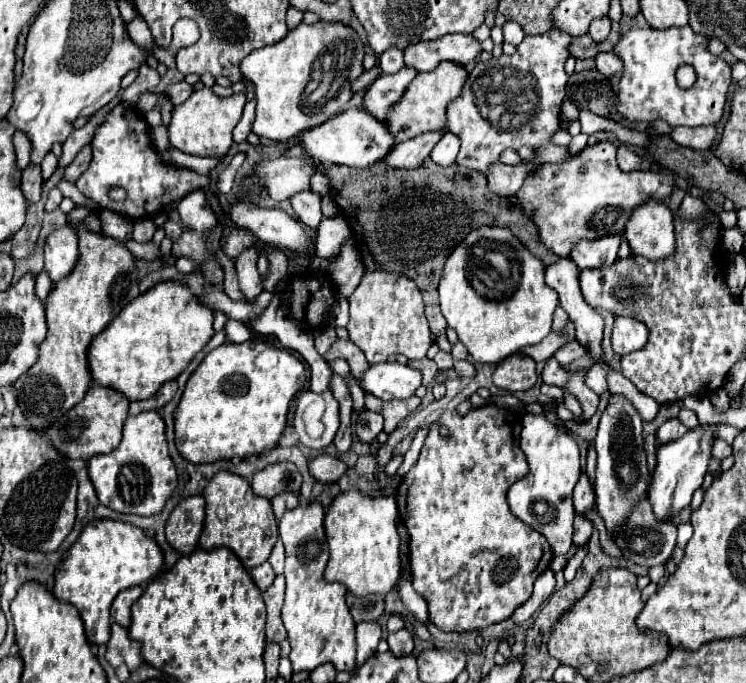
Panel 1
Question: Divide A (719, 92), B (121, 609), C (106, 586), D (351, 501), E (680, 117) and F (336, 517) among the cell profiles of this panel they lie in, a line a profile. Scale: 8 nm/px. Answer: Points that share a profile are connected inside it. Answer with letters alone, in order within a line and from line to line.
A E
B
C
D F

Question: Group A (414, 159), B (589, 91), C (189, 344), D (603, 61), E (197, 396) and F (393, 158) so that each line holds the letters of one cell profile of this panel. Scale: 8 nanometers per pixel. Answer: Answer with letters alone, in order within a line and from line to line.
A F
B
C
D
E

